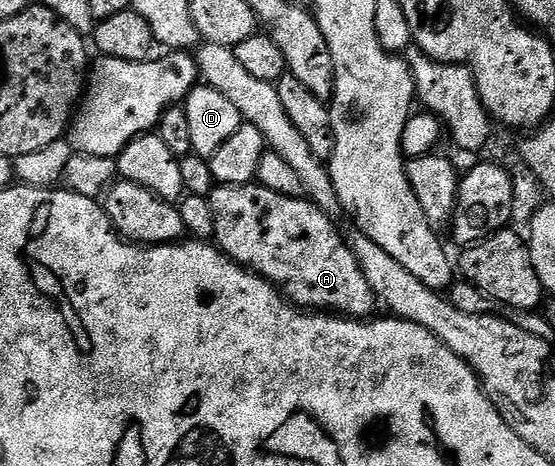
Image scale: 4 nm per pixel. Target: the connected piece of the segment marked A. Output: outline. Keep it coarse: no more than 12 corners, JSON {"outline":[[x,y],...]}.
{"outline":[[215,186],[212,239],[293,306],[370,317],[349,242],[305,197]]}

